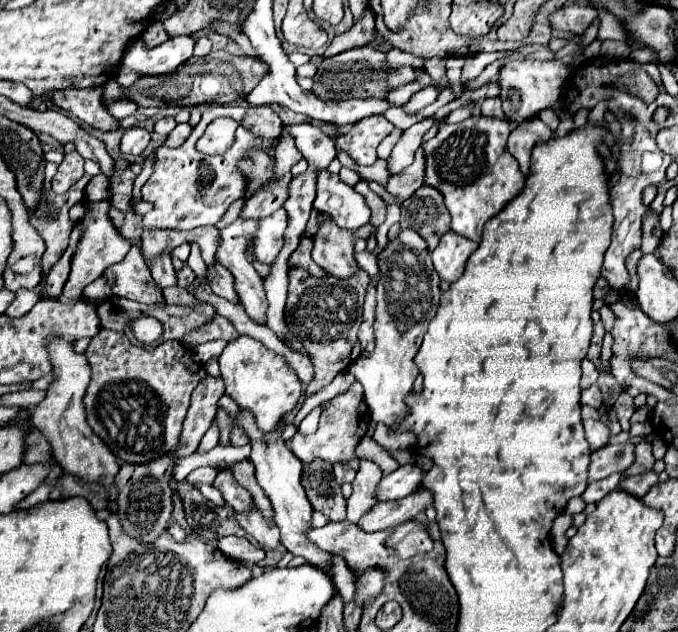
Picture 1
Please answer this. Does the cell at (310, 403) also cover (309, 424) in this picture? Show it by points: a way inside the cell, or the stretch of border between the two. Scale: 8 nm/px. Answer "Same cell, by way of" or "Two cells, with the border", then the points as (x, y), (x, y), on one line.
Two cells, with the border (298, 425), (311, 410), (314, 410), (317, 406), (323, 406)

